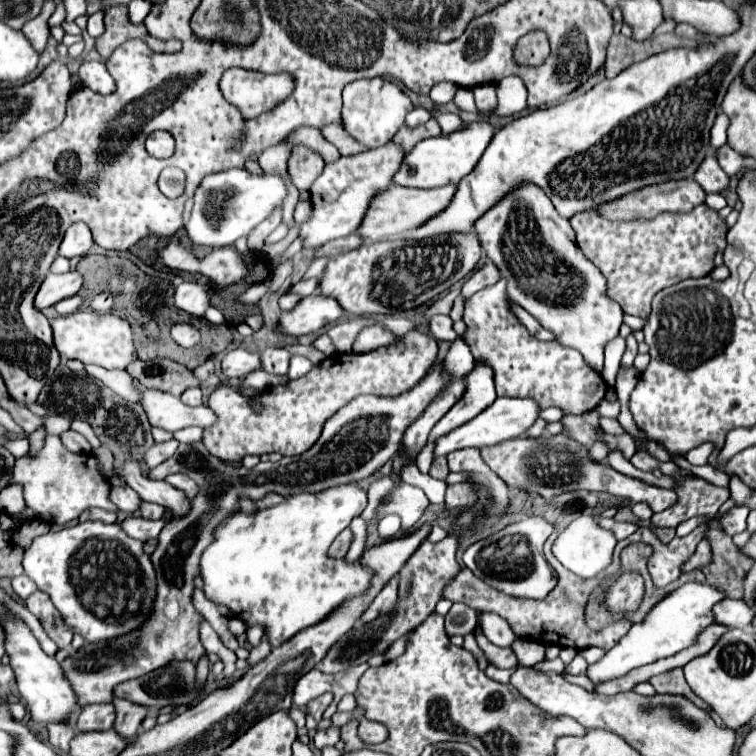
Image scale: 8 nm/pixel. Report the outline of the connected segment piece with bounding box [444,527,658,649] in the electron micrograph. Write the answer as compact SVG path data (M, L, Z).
M638 527L638 531L634 535L630 535L628 539L624 541L618 541L616 545L616 551L614 551L614 557L612 557L612 567L606 569L604 573L600 573L598 577L592 577L592 579L582 579L578 577L576 573L570 573L566 567L562 567L554 557L552 557L552 551L550 547L546 545L546 557L550 557L550 563L552 567L558 571L560 575L560 581L556 585L556 589L542 601L536 601L536 599L518 599L518 597L510 597L510 595L504 595L496 589L492 589L490 585L486 585L484 581L480 581L474 573L470 573L470 569L462 567L460 573L450 581L450 585L446 585L446 591L444 591L444 599L452 601L452 603L464 603L476 611L490 611L490 613L496 613L500 617L504 617L512 631L518 635L518 637L524 637L524 639L534 639L534 641L540 641L540 643L556 643L556 645L562 645L562 647L574 647L574 649L584 649L584 647L602 647L602 649L612 649L620 637L624 637L628 633L628 629L632 627L632 621L628 619L622 619L622 621L614 621L610 625L606 625L604 629L600 631L592 631L586 621L584 621L584 605L588 601L588 595L592 591L592 587L596 585L596 581L604 575L610 575L610 573L616 573L620 569L620 551L630 545L630 543L636 543L636 541L658 541L654 537L654 533L648 529L648 527Z

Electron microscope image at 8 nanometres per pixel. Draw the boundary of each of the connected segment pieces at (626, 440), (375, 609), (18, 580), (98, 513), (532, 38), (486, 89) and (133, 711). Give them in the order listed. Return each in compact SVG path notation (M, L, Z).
M622 433L622 435L604 435L604 441L608 443L610 449L620 449L626 459L630 459L636 453L634 437L628 435L628 433Z
M390 579L388 585L376 595L376 599L372 601L372 605L366 609L366 613L362 613L362 621L364 623L372 623L376 621L380 615L388 615L394 611L398 599L398 579Z
M26 575L14 577L14 579L12 579L12 587L14 587L14 591L20 595L20 599L26 599L28 595L32 595L32 593L38 589L38 587L34 585L34 581L28 579Z
M88 509L80 515L80 521L88 521L88 519L94 519L94 521L102 521L102 523L116 523L116 513L112 511L104 511L104 509Z
M532 31L521 37L514 49L514 61L522 65L542 65L548 55L550 45L542 31Z
M478 85L474 87L474 99L480 111L490 111L496 107L496 95L494 95L494 85Z
M114 697L114 707L116 707L116 723L114 723L114 731L120 733L122 737L126 737L126 741L132 741L138 731L140 731L140 723L146 717L148 709L136 703L130 703L126 699L118 699Z

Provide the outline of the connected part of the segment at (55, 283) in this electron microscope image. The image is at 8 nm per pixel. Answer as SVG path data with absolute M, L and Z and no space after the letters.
M68 271L64 275L48 273L34 297L34 307L38 307L40 311L46 307L52 307L62 299L76 295L80 291L82 283L84 283L84 279L78 271Z

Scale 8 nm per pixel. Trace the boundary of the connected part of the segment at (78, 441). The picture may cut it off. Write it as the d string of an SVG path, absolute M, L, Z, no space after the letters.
M66 431L66 433L62 435L62 441L66 443L66 447L68 447L70 451L76 451L76 453L80 453L80 451L90 451L88 441L86 441L82 435L74 435L72 431Z

